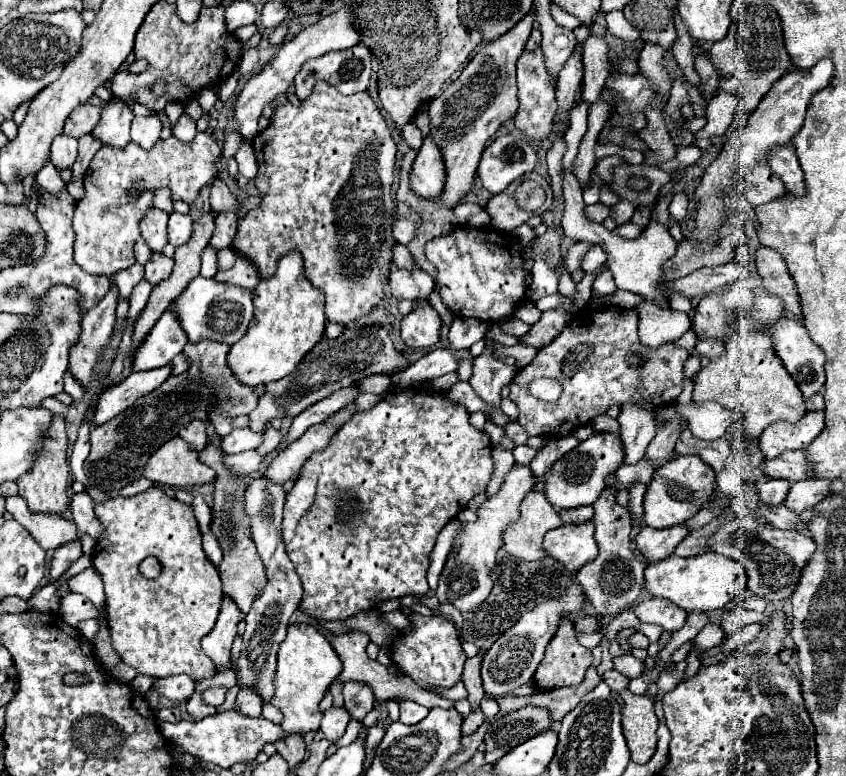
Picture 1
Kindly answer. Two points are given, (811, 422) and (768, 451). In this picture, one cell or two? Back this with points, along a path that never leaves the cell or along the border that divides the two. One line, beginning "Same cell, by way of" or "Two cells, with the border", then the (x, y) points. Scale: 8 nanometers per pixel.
Same cell, by way of (785, 443), (767, 444)

